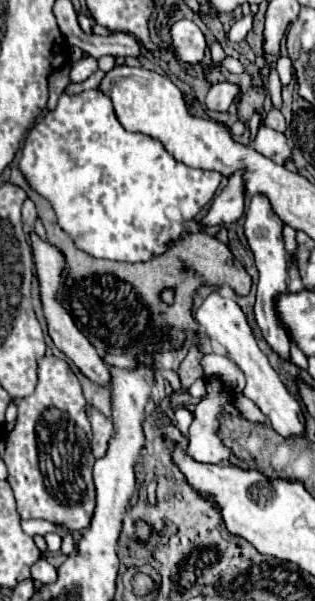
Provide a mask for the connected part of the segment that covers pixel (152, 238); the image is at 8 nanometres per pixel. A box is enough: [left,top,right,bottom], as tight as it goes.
[19,90,223,262]

